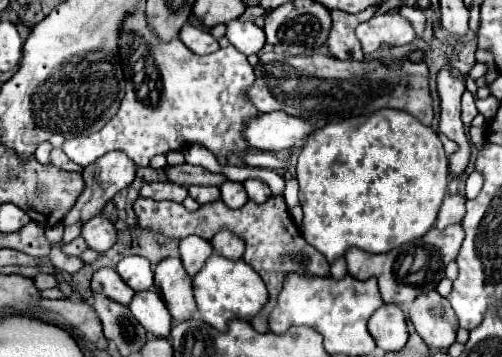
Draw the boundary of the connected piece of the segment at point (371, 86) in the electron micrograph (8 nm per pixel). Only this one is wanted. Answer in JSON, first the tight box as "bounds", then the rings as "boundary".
{"bounds":[248,51,434,127],"boundary":[[[268,51],[260,55],[256,65],[256,83],[248,95],[260,113],[286,111],[294,117],[318,121],[340,121],[352,115],[370,115],[384,107],[408,111],[428,127],[434,119],[428,67],[426,63],[412,63],[406,59],[398,59],[386,67],[376,59],[340,61],[328,55],[284,57]]]}

